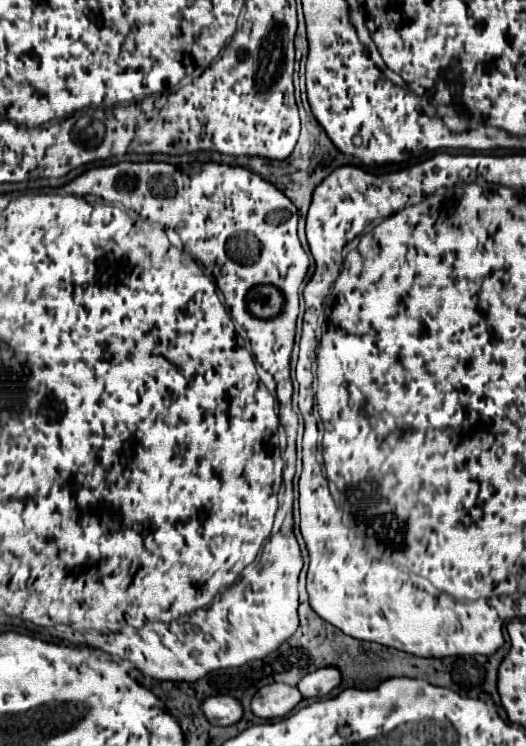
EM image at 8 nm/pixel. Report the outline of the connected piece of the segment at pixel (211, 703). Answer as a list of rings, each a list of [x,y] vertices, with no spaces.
[[[214,695],[202,701],[202,713],[212,725],[234,725],[242,719],[240,703],[230,695]]]

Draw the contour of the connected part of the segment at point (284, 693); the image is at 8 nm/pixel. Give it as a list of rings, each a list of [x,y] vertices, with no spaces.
[[[274,683],[274,685],[262,687],[252,697],[250,709],[254,717],[274,719],[274,717],[288,715],[300,701],[302,701],[302,695],[298,693],[296,687],[286,685],[286,683]]]

